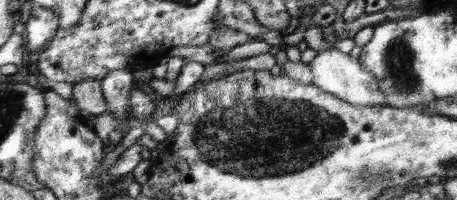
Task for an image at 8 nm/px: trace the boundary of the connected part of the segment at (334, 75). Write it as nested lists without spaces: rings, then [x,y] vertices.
[[[335,46],[318,51],[309,62],[309,66],[314,75],[312,84],[322,88],[324,92],[340,97],[341,100],[348,101],[354,106],[386,106],[385,95],[380,89],[380,80],[370,72],[366,72],[360,60],[340,52]]]

